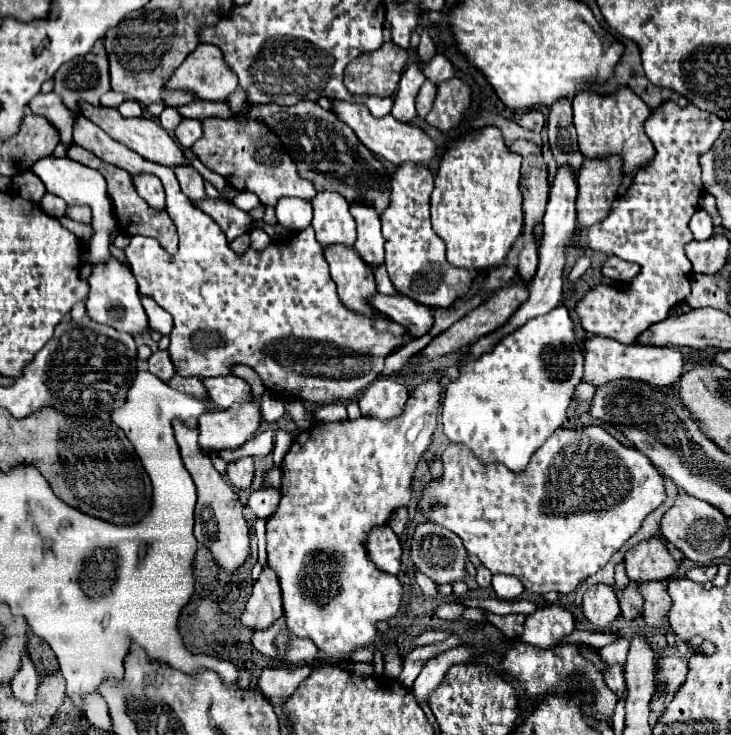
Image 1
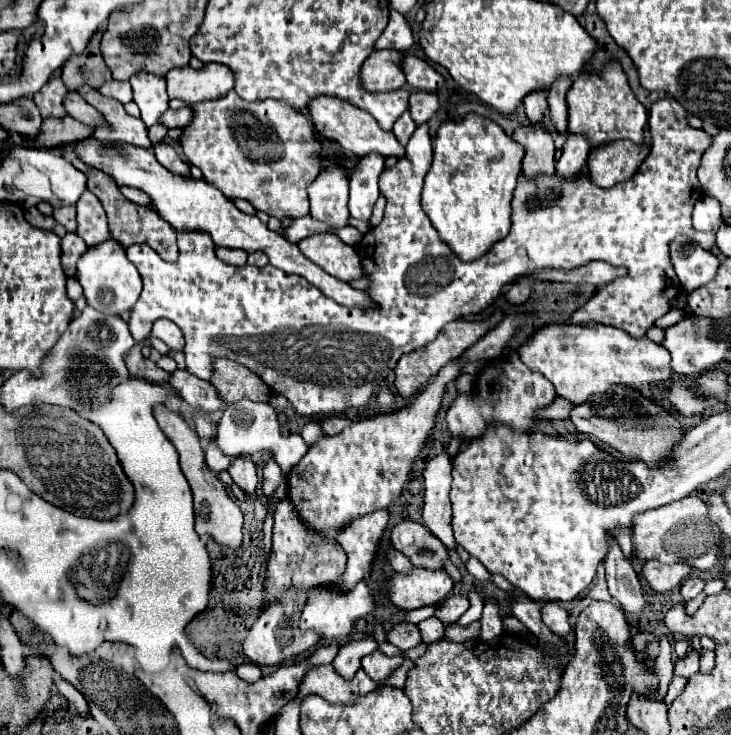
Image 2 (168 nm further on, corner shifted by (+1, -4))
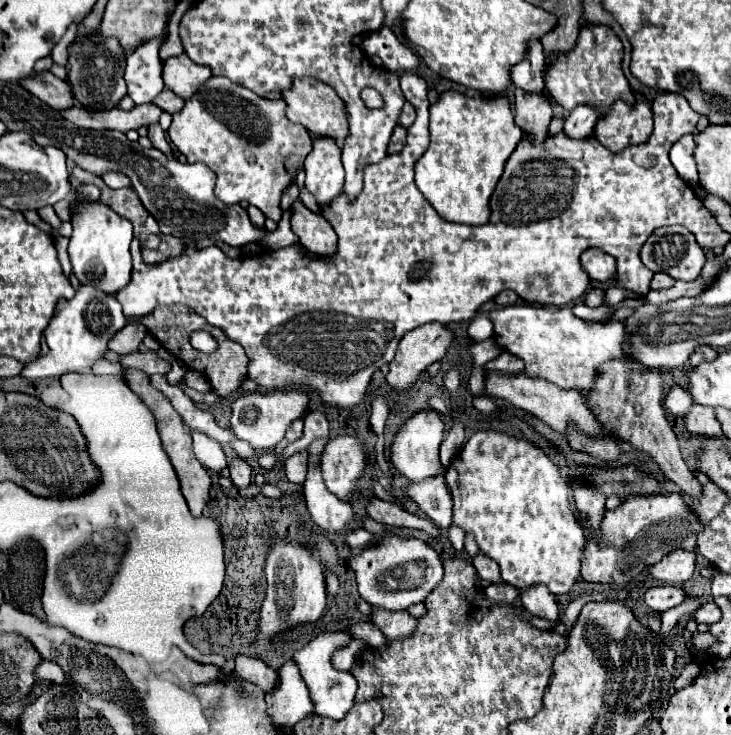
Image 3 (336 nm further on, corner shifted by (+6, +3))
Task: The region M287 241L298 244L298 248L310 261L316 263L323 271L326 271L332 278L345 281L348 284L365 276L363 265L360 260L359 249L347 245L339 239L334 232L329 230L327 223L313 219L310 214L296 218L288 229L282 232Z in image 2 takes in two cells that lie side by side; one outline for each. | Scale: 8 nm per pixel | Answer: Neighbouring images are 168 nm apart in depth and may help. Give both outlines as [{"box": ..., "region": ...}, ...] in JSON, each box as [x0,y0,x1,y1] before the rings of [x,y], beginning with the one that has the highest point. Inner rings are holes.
[{"box":[282,214,329,244],"region":[[[308,214],[304,217],[296,218],[294,223],[292,223],[288,229],[283,230],[282,234],[287,241],[298,244],[301,238],[306,238],[310,234],[329,231],[327,223],[313,219],[312,216]]]},{"box":[298,232,365,284],"region":[[[319,232],[301,238],[298,248],[332,278],[348,284],[365,276],[359,249],[347,245],[334,232]]]}]

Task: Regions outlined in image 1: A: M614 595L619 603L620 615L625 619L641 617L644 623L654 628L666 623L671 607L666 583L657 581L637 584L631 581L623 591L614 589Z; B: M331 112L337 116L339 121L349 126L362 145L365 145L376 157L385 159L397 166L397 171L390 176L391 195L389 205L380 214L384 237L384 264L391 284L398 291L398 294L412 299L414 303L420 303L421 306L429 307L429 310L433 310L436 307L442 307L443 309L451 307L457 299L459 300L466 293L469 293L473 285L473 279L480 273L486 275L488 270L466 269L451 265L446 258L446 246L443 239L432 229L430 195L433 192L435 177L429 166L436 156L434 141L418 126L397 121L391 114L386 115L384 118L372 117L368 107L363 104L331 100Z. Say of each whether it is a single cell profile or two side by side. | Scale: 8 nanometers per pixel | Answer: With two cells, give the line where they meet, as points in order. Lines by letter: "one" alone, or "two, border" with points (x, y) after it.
A: two, border (639, 584), (639, 590), (643, 594), (642, 617)
B: two, border (397, 166), (401, 162), (406, 161), (428, 166)

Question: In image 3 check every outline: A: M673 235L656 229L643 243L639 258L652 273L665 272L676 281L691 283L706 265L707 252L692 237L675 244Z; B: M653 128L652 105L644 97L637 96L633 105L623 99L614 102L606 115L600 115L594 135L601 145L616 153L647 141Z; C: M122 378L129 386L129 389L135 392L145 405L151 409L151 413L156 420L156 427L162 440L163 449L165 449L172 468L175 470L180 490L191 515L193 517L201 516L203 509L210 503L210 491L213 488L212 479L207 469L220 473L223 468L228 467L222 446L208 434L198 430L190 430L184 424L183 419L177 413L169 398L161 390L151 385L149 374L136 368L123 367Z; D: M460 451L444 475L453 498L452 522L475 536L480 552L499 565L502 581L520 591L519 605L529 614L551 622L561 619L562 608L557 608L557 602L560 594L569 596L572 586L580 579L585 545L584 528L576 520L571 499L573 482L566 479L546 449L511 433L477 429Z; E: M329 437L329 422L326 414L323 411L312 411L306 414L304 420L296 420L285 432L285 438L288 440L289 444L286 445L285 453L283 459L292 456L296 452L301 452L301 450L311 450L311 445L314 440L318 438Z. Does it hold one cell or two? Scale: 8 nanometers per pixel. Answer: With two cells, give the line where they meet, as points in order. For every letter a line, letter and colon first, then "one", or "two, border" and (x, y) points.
A: one
B: one
C: two, border (192, 431), (190, 433), (194, 456), (206, 469)
D: two, border (520, 591), (536, 583), (542, 583), (557, 599)
E: two, border (304, 420), (303, 434), (298, 439), (289, 443)

